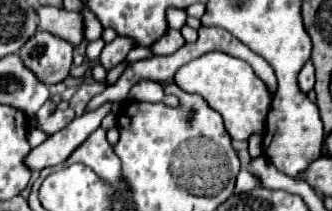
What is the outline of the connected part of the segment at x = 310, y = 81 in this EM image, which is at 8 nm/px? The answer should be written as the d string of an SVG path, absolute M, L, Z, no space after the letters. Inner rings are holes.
M306 62L304 68L300 70L298 86L302 92L310 92L314 88L314 66L312 66L312 62Z

